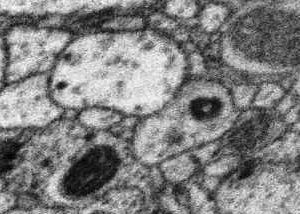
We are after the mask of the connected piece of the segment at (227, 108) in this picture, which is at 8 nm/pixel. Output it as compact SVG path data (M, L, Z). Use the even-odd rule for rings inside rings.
M213 73L210 79L187 78L179 94L163 110L139 118L130 140L132 154L145 166L157 166L175 155L221 139L235 126L241 113L242 110L233 102L230 86L216 79Z

